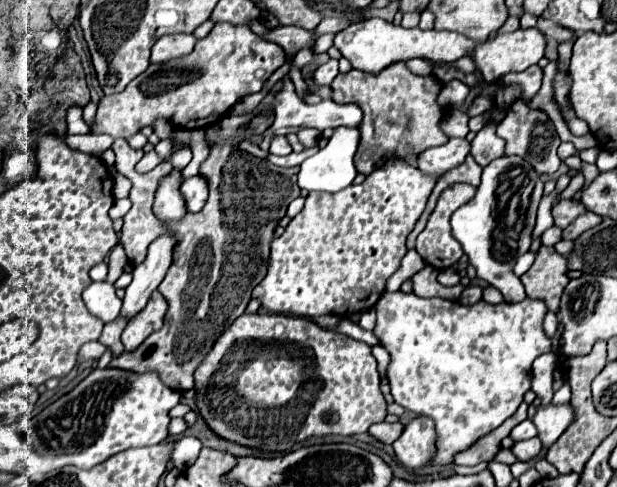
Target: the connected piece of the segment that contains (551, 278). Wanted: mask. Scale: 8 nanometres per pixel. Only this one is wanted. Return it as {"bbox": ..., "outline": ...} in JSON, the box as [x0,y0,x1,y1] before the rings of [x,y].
{"bbox":[521,246,569,312],"outline":[[[541,246],[535,254],[533,266],[521,276],[525,292],[529,298],[539,298],[547,304],[551,312],[559,310],[559,298],[569,282],[567,262],[553,246]]]}

